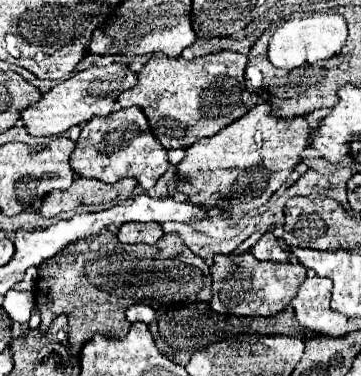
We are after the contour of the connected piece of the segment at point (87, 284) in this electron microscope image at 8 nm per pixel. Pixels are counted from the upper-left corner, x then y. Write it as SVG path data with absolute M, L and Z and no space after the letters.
M105 229L63 247L55 257L39 265L33 293L41 311L41 331L47 331L51 321L61 313L69 317L69 345L75 355L93 335L125 337L131 327L125 309L131 303L209 303L211 267L193 255L177 235L163 235L155 245L125 245L115 233Z

